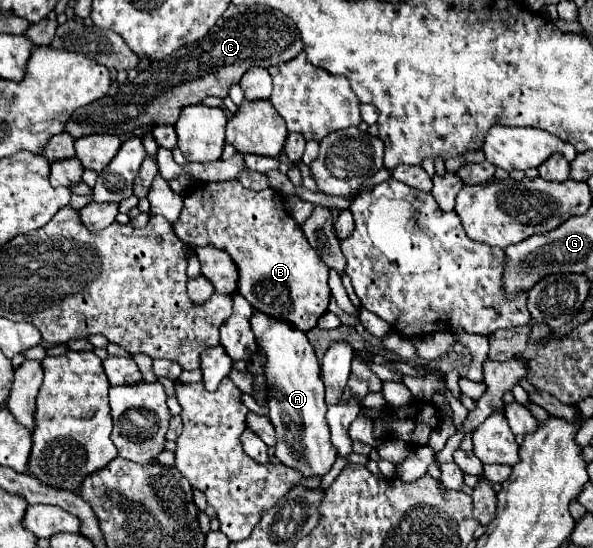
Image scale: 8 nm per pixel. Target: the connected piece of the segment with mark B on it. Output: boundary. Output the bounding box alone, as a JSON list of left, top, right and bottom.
[173,179,331,333]

